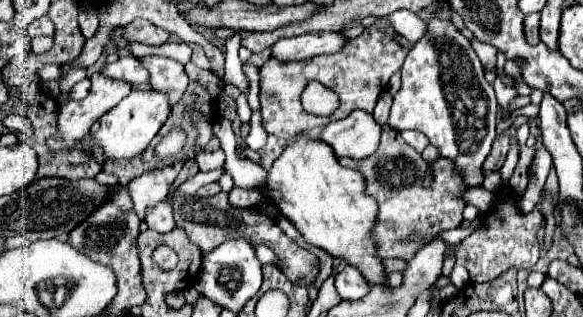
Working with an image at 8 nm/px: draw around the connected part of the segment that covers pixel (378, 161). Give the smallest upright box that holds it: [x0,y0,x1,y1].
[341,126,467,260]

